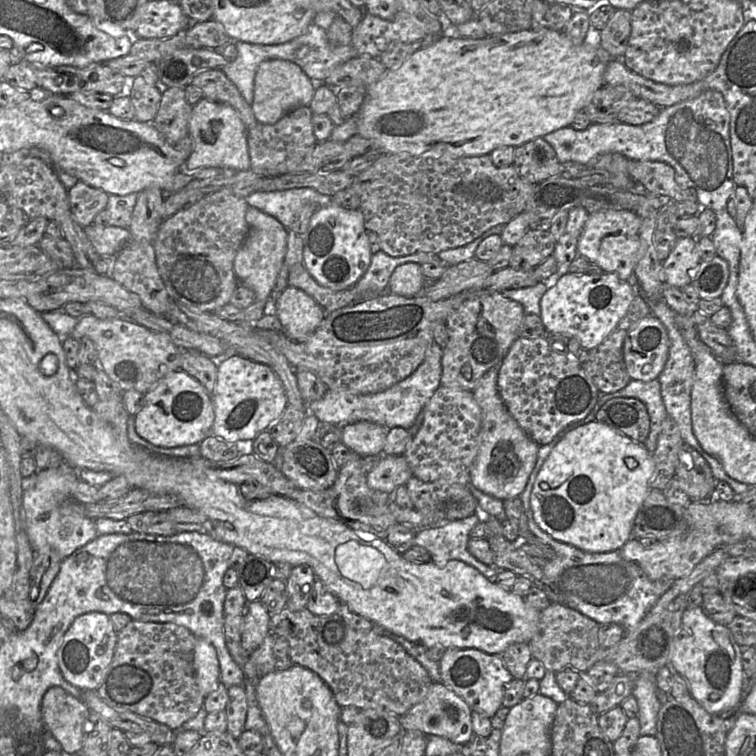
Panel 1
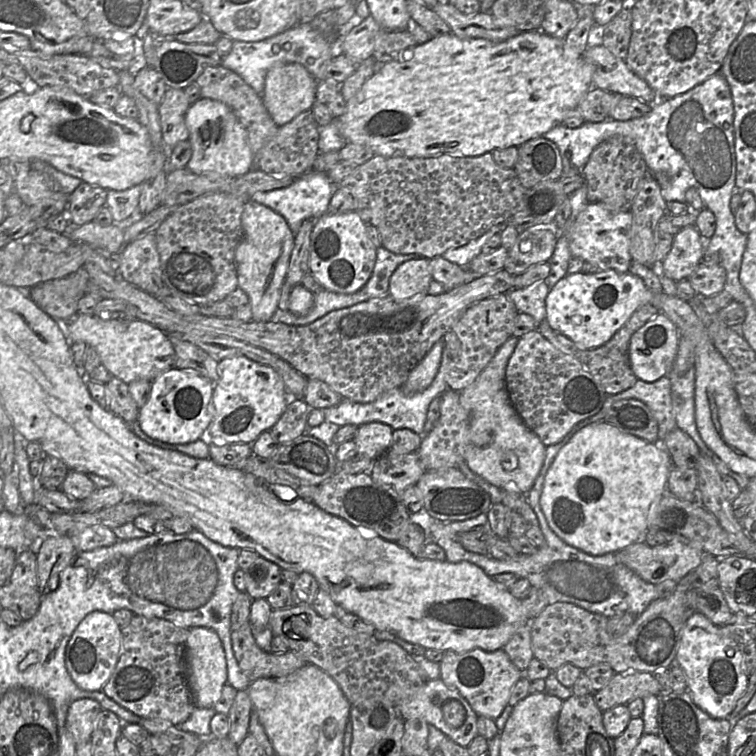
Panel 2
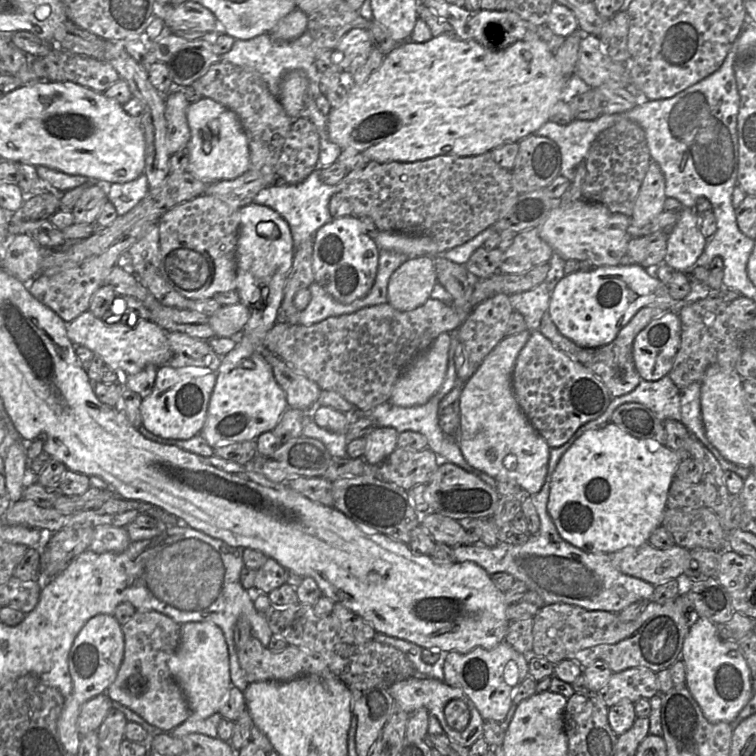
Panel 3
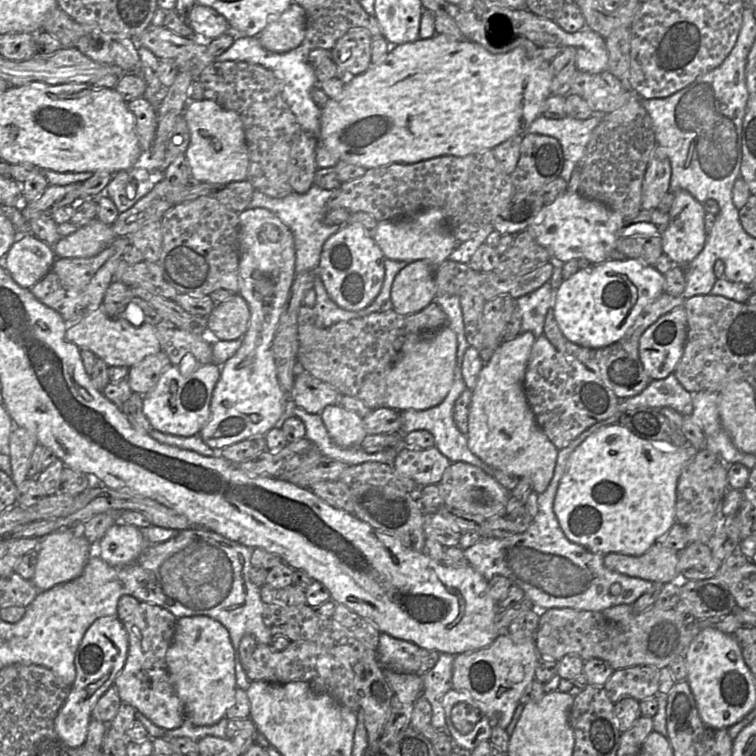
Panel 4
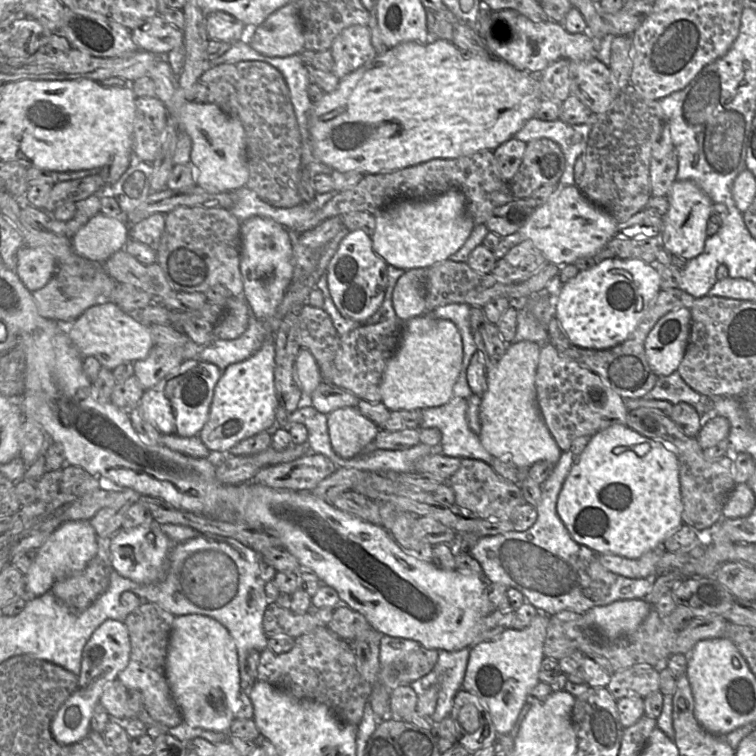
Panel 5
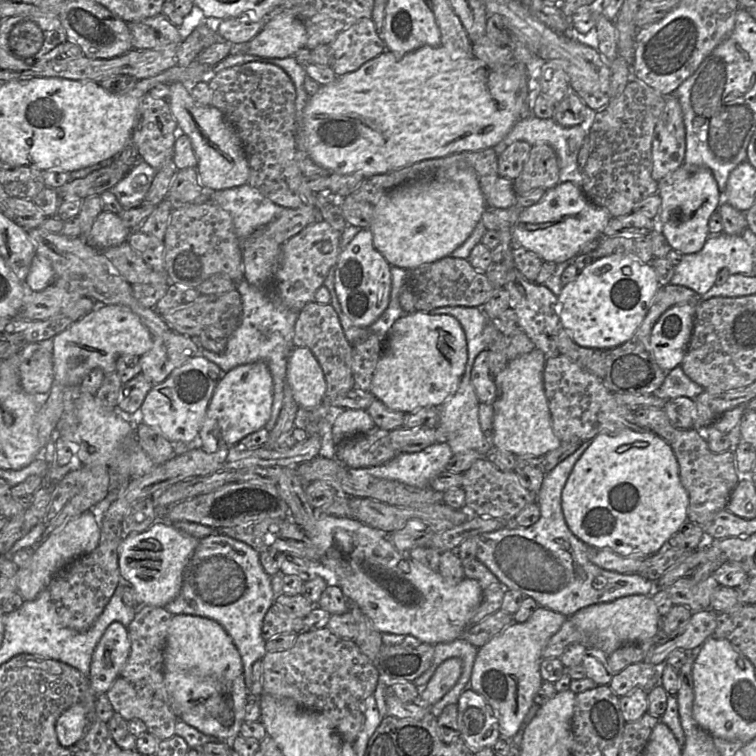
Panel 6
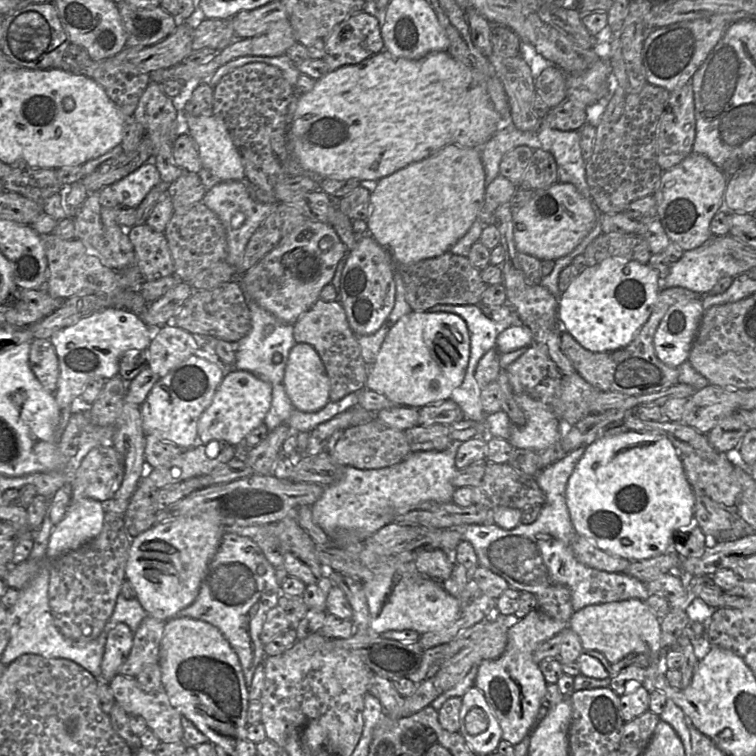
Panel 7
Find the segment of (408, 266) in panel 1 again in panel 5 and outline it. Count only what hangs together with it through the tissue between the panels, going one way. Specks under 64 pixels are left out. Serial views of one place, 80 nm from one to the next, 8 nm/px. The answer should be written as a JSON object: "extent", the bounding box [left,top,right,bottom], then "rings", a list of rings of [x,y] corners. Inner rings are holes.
{"extent":[392,269,426,322],"rings":[[[409,269],[397,280],[392,303],[398,320],[405,322],[426,310],[426,269]]]}

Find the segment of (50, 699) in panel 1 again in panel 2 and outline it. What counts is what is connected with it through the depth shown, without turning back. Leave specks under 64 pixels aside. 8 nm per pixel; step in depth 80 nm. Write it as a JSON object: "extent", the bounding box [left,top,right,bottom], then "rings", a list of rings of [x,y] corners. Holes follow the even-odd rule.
{"extent":[65,698,101,745],"rings":[[[90,698],[77,699],[70,704],[65,725],[76,745],[90,742],[97,717],[101,711],[101,705]]]}

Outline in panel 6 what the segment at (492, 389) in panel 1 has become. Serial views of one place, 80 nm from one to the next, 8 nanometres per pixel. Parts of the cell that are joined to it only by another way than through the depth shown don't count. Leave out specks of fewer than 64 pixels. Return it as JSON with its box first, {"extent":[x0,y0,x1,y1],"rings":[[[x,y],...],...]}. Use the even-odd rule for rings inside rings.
{"extent":[491,349,561,457],"rings":[[[538,349],[508,362],[495,376],[498,397],[492,404],[494,410],[491,445],[515,455],[542,457],[558,448],[561,441],[555,435],[548,401],[544,391],[543,371],[545,355]]]}

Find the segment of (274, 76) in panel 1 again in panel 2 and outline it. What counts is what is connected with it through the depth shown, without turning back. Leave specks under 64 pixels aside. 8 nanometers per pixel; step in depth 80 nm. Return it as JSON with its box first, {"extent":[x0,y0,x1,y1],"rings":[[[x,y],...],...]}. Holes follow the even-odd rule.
{"extent":[263,63,318,127],"rings":[[[277,63],[265,78],[263,103],[280,127],[300,113],[312,109],[318,81],[300,63]]]}

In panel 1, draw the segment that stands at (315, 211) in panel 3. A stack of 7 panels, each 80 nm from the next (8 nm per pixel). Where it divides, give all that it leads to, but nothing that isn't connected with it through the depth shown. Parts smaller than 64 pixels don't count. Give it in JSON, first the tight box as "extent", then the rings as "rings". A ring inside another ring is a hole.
{"extent":[245,187,331,229],"rings":[[[304,187],[279,191],[256,191],[245,200],[249,206],[276,218],[286,229],[289,229],[305,205],[326,205],[331,201],[331,196]]]}

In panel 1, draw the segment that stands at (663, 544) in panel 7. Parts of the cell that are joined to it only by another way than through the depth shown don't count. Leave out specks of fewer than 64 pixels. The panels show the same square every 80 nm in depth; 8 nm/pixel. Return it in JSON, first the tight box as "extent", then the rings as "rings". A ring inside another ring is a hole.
{"extent":[530,421,655,553],"rings":[[[593,421],[579,426],[566,433],[563,438],[554,446],[544,461],[538,475],[536,476],[530,495],[530,506],[533,518],[538,526],[543,531],[548,533],[552,538],[575,546],[583,551],[591,553],[604,553],[620,550],[632,537],[632,525],[635,516],[640,509],[648,490],[650,489],[650,479],[654,473],[654,470],[655,462],[653,456],[643,444],[629,438],[623,433],[601,422]]]}

